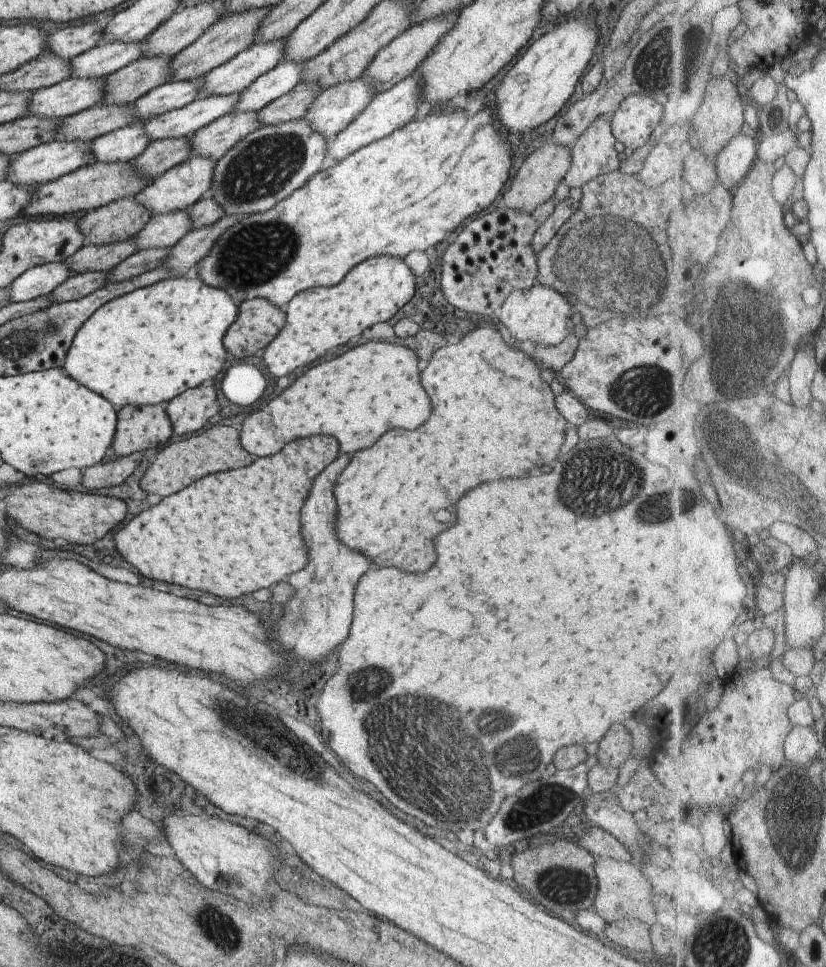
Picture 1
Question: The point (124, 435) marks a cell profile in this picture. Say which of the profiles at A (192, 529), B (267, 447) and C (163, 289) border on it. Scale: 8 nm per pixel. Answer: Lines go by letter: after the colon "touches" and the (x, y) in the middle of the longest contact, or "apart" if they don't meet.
A: apart
B: apart
C: touches (141, 405)

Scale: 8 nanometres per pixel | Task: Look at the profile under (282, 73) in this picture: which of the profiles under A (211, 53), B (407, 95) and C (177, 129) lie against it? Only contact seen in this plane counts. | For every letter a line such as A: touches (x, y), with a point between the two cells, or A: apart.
A: apart
B: apart
C: touches (233, 102)

